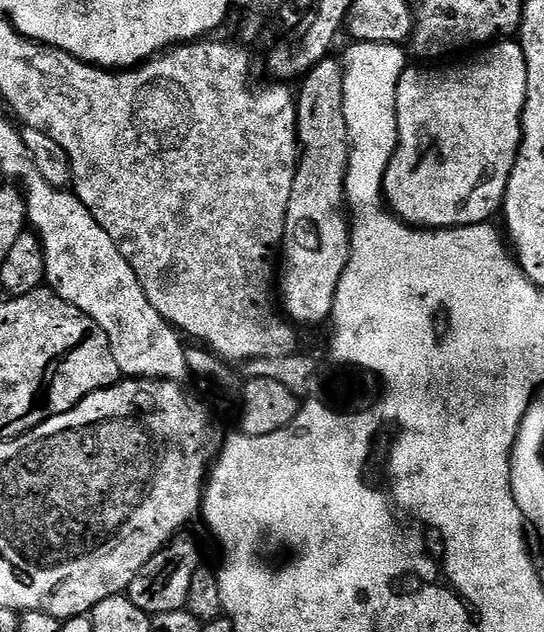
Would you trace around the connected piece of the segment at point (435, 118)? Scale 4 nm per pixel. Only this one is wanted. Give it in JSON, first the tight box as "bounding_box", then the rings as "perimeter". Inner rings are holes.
{"bounding_box":[384,38,528,228],"perimeter":[[[505,38],[493,43],[487,49],[485,56],[480,56],[476,64],[456,64],[453,68],[444,66],[420,66],[424,68],[405,67],[402,78],[398,82],[396,95],[396,121],[400,142],[396,145],[394,154],[388,159],[388,169],[384,175],[384,199],[392,215],[417,228],[469,228],[472,224],[484,224],[492,215],[501,211],[506,186],[510,182],[510,170],[514,170],[516,155],[522,139],[522,118],[526,102],[526,86],[528,71],[526,70],[526,54],[515,39]]]}

